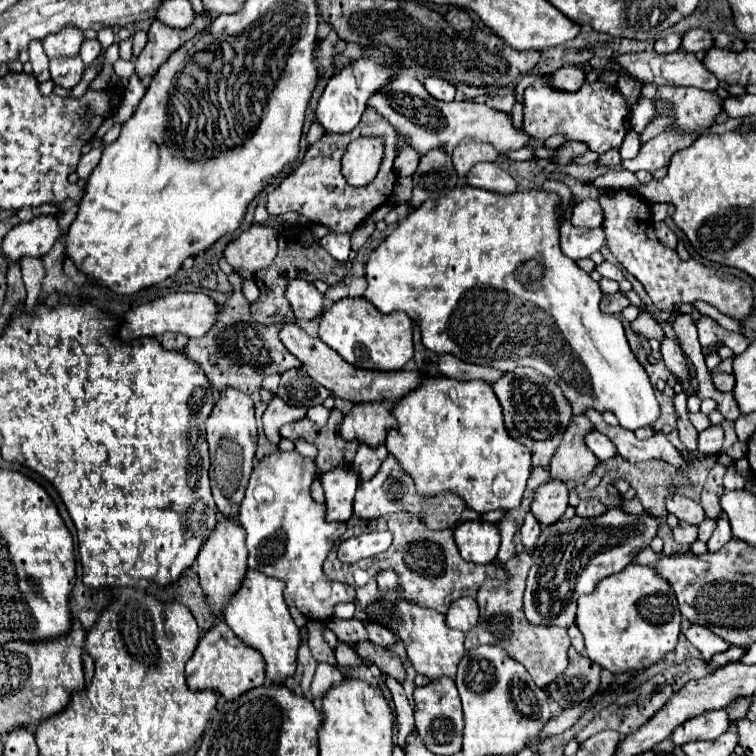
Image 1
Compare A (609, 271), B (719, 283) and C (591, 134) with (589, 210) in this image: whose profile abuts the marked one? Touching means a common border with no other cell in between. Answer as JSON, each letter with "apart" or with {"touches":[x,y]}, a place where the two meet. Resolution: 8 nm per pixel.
{"A":"apart","B":{"touches":[602,212]},"C":"apart"}

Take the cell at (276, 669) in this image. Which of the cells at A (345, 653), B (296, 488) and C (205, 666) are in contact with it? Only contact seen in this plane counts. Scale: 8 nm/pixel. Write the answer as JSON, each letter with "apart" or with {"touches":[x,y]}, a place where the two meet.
{"A":"apart","B":{"touches":[273,577]},"C":{"touches":[247,645]}}

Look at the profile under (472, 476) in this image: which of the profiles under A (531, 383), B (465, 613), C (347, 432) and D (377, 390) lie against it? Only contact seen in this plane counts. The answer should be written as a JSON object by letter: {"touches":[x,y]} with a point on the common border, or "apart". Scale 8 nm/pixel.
{"A":{"touches":[507,430]},"B":"apart","C":{"touches":[396,423]},"D":{"touches":[412,389]}}

